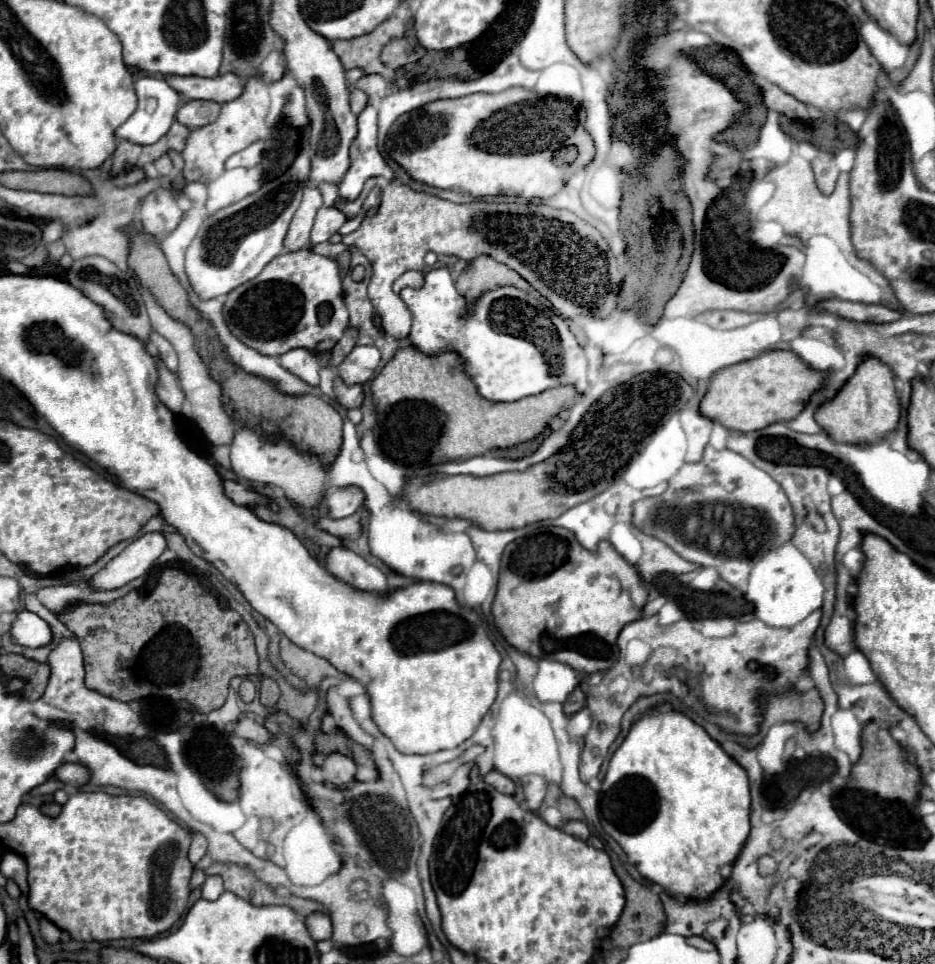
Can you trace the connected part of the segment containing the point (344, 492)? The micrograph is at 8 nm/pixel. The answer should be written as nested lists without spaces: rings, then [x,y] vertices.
[[[345,486],[345,488],[331,488],[325,494],[325,504],[329,508],[329,516],[333,518],[345,518],[357,512],[365,502],[365,494],[357,486]]]

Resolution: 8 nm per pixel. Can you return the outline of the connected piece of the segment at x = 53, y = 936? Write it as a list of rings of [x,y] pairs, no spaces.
[[[41,920],[41,938],[43,938],[47,944],[59,942],[59,936],[61,936],[61,930],[59,930],[53,922]]]

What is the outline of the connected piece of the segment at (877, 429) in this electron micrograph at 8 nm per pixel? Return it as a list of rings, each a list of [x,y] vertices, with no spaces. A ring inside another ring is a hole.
[[[867,358],[863,364],[859,364],[857,372],[847,380],[843,390],[835,396],[835,400],[821,406],[815,414],[817,424],[839,444],[879,442],[897,428],[899,418],[901,418],[901,404],[893,374],[889,366],[881,364],[875,358]]]

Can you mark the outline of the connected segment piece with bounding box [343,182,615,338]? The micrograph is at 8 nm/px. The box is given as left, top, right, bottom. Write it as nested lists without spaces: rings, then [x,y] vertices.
[[[389,182],[389,186],[381,192],[381,204],[377,214],[373,218],[365,218],[357,232],[343,236],[343,244],[353,244],[371,260],[373,280],[369,284],[369,298],[383,320],[385,332],[393,338],[407,336],[407,332],[411,330],[411,312],[407,312],[407,304],[403,304],[401,296],[391,292],[391,286],[401,274],[409,270],[421,270],[427,252],[455,254],[467,264],[471,264],[475,256],[491,256],[493,260],[499,260],[501,264],[507,264],[507,268],[515,270],[543,298],[547,298],[553,304],[557,314],[569,320],[573,320],[575,316],[591,316],[603,304],[603,296],[609,294],[613,288],[609,258],[615,260],[615,254],[611,252],[603,234],[573,212],[551,208],[545,204],[515,204],[487,200],[455,204],[429,192],[417,192],[409,184]]]

